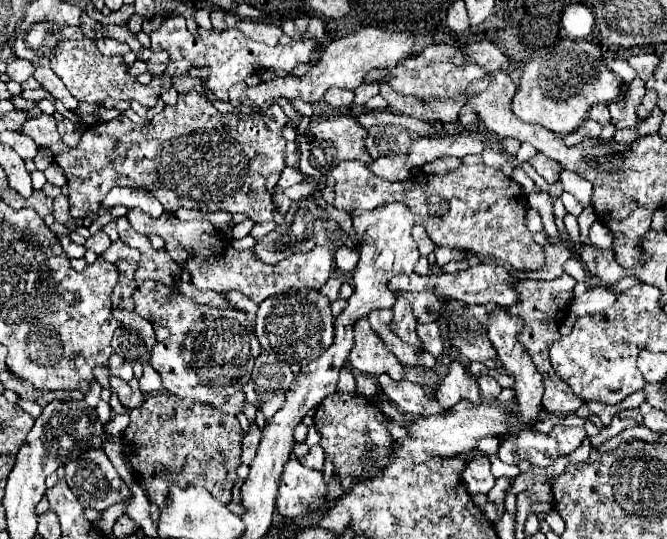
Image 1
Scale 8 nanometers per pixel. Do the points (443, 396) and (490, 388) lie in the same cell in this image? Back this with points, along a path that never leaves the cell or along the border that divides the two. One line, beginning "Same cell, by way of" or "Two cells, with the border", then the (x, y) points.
Two cells, with the border (476, 378), (476, 381), (478, 382), (478, 387), (480, 388), (481, 398)

